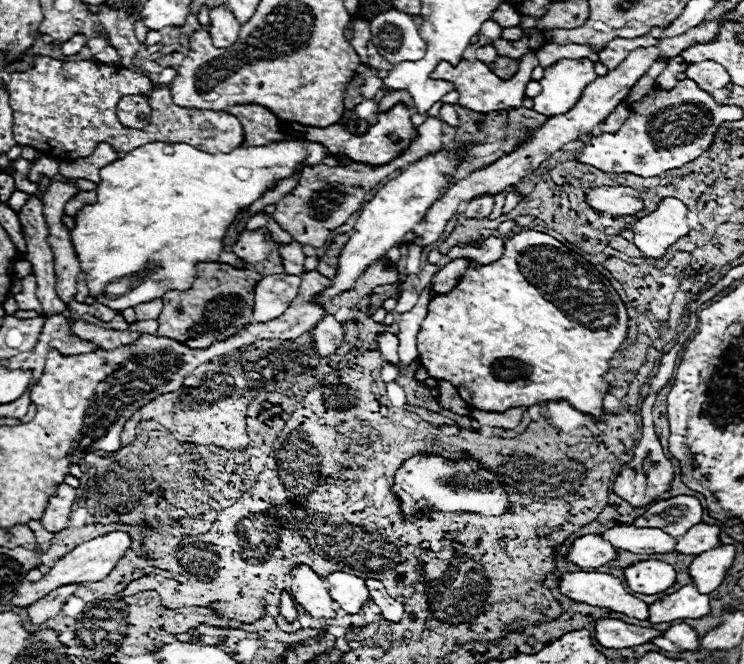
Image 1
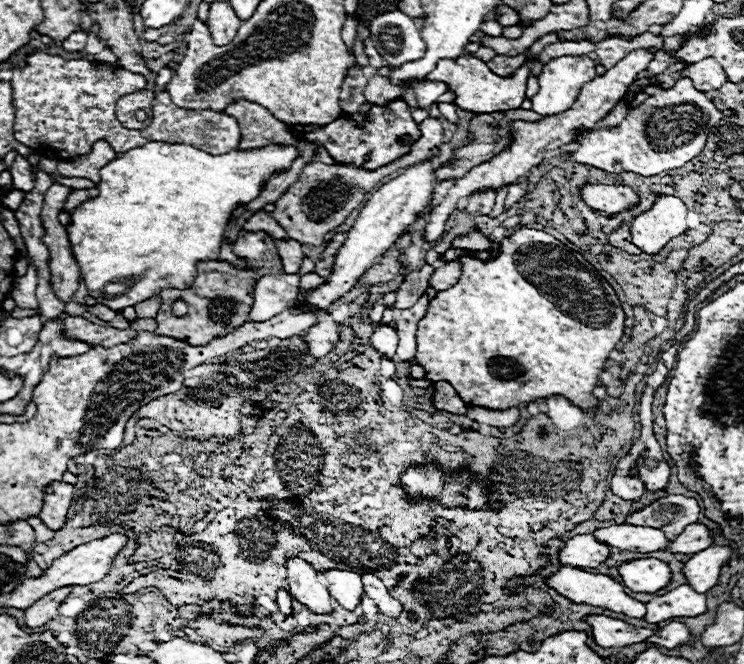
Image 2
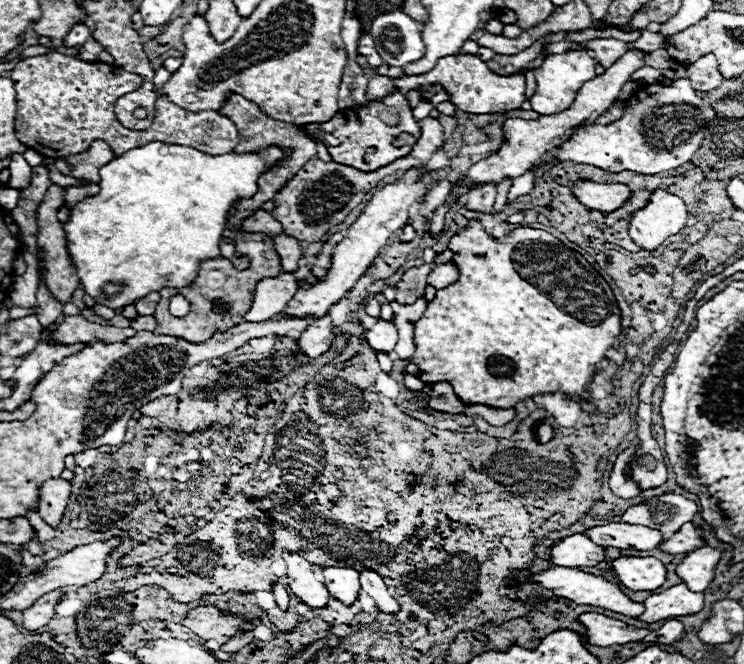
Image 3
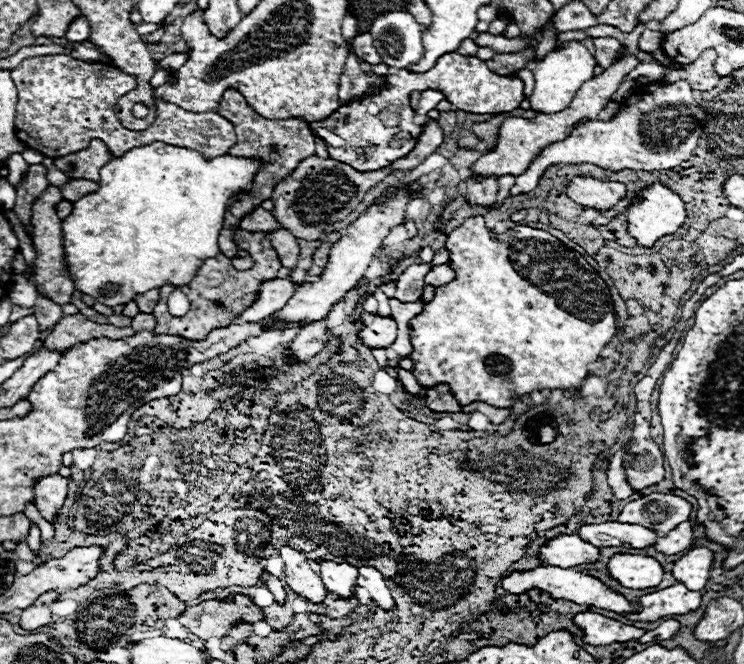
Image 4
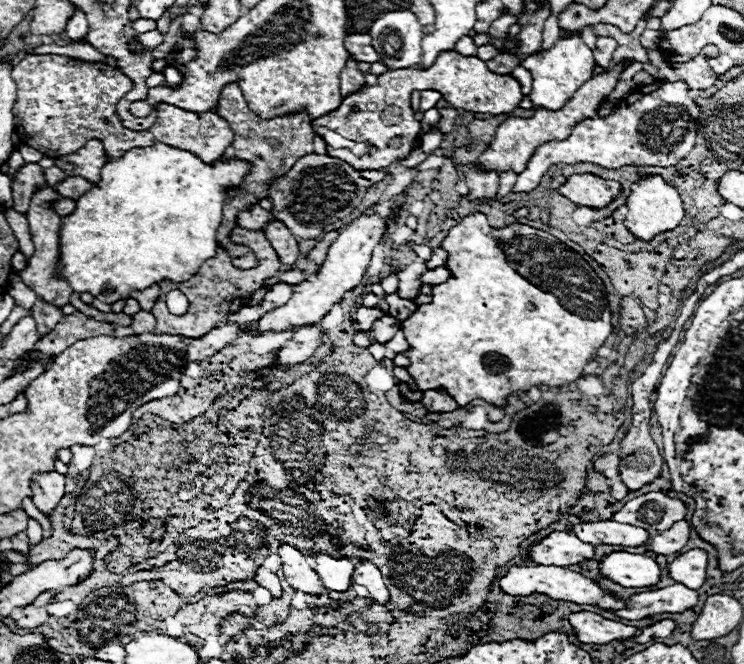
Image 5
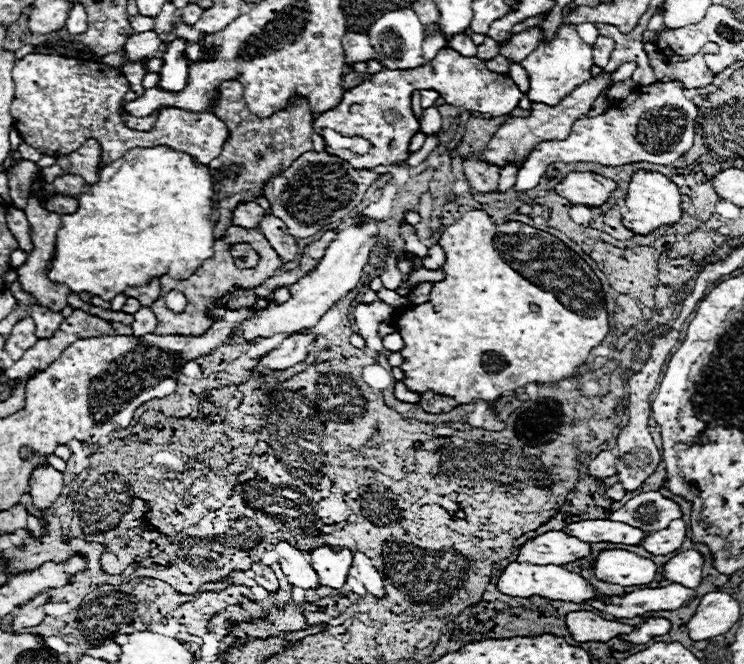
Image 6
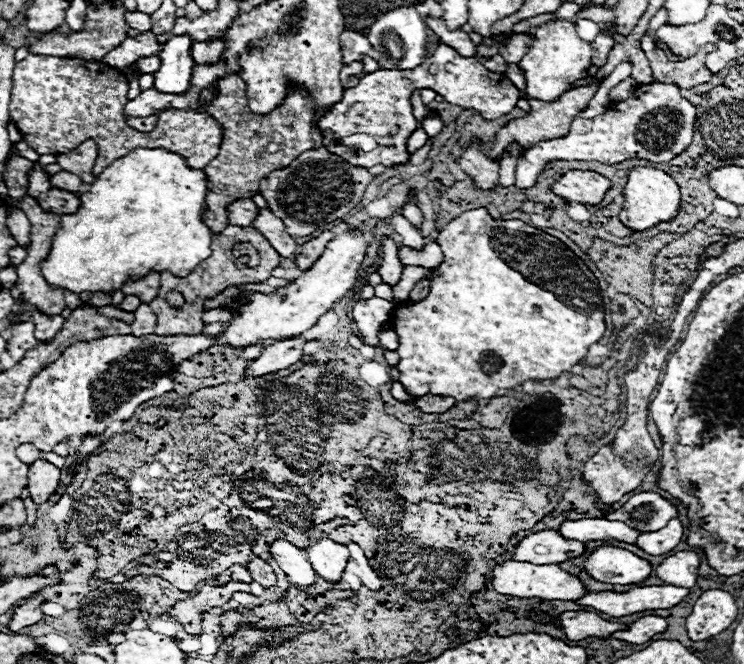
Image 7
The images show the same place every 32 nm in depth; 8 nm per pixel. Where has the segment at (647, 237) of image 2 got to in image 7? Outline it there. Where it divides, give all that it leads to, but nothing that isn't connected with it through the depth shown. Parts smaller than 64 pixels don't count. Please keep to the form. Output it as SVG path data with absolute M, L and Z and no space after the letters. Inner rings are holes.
M638 166L630 172L628 184L624 188L624 210L620 212L620 220L634 232L644 232L654 228L658 222L668 222L678 216L680 210L680 190L678 184L662 170L652 170Z

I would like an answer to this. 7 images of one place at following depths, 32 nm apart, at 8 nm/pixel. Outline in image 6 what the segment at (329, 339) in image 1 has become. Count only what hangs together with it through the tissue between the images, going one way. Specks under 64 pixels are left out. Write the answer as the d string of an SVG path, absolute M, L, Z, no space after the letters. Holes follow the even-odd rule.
M308 330L296 332L288 340L284 340L278 348L274 348L260 366L254 368L256 374L262 374L264 370L284 370L298 362L302 362L308 356L308 348L316 342L316 334L310 334Z

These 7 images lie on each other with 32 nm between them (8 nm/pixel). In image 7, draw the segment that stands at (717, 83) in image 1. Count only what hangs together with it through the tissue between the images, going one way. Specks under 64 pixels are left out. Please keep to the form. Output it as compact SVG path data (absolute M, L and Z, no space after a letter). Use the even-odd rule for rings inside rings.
M648 34L642 38L642 50L646 52L646 56L650 60L654 78L656 80L670 80L672 84L678 84L680 88L694 88L698 84L710 82L712 72L706 68L705 56L715 49L715 45L707 44L696 56L692 56L688 60L670 62L664 56L664 52L658 50L658 46L654 44L654 40Z

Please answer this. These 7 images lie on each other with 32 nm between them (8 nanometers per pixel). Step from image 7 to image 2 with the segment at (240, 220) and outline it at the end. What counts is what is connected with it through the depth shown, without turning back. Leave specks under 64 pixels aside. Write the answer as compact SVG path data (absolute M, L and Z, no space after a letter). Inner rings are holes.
M256 212L246 224L244 224L244 230L250 230L250 232L258 232L258 230L264 230L268 232L274 240L290 240L290 236L286 234L286 230L280 228L280 224L268 214L268 212Z

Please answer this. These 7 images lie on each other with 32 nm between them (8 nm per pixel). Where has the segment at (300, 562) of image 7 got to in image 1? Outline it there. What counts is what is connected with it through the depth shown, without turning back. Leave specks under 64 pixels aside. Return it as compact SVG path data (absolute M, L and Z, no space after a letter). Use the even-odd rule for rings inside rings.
M302 566L292 574L292 598L314 618L334 618L336 604L328 594L322 578L308 566Z

